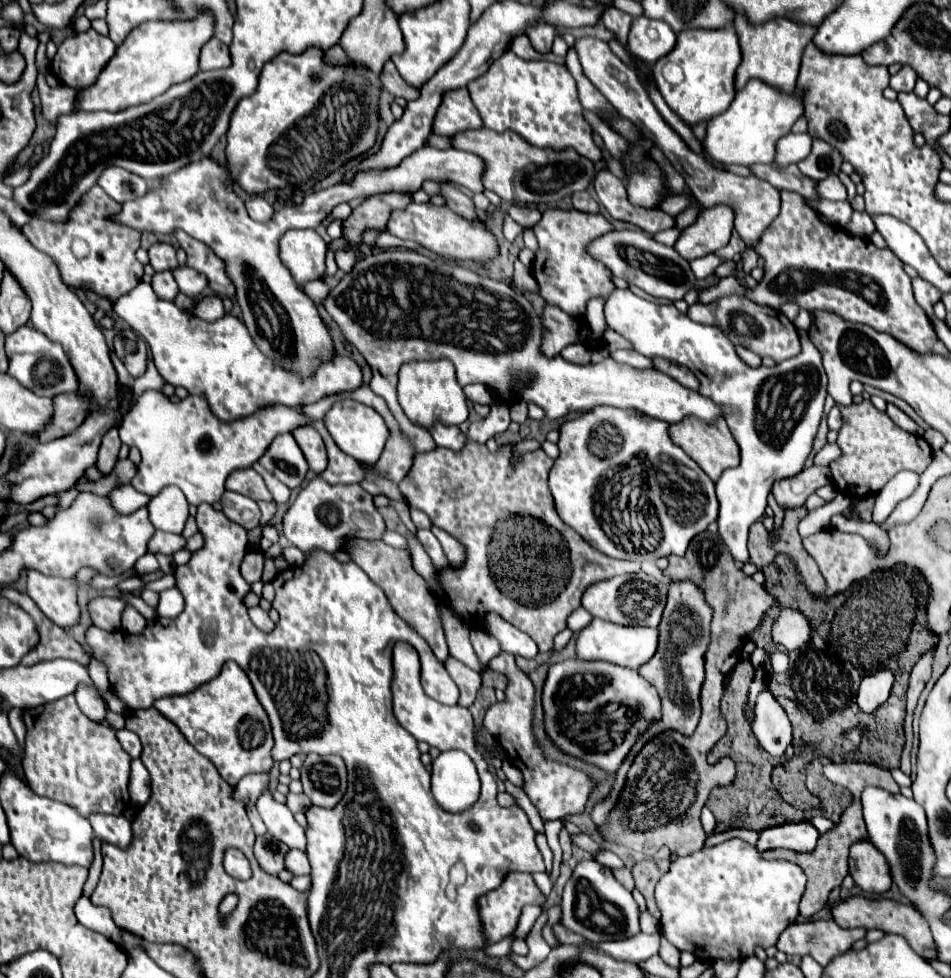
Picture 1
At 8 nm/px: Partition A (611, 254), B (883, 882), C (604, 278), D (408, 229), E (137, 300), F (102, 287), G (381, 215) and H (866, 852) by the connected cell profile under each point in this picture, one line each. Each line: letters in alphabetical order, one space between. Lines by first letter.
A
B H
C
D
E
F
G

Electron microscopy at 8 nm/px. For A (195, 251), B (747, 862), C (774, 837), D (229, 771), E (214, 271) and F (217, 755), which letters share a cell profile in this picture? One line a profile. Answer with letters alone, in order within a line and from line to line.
A E
B
C
D F

